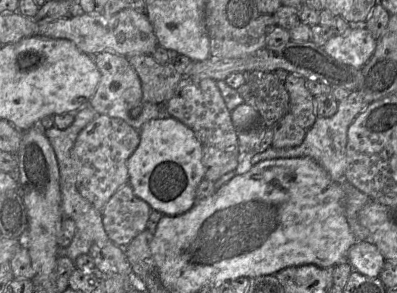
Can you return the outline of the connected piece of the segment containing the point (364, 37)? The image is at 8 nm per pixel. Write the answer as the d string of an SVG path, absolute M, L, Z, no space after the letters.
M351 25L344 34L332 36L323 49L336 61L362 69L372 57L376 45L377 40L363 25Z

